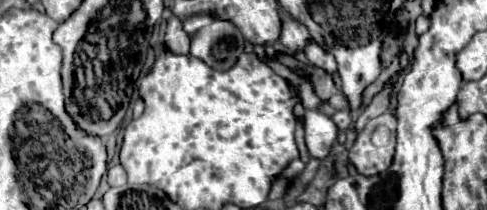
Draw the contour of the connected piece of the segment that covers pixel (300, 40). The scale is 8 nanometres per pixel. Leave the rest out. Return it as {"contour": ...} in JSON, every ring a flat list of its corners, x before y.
{"contour":[[283,16,283,20,281,20,281,42,287,48,291,48,291,50,305,48,309,40,311,40,309,30,305,30,305,26,301,26,301,22,297,22,295,18]]}

